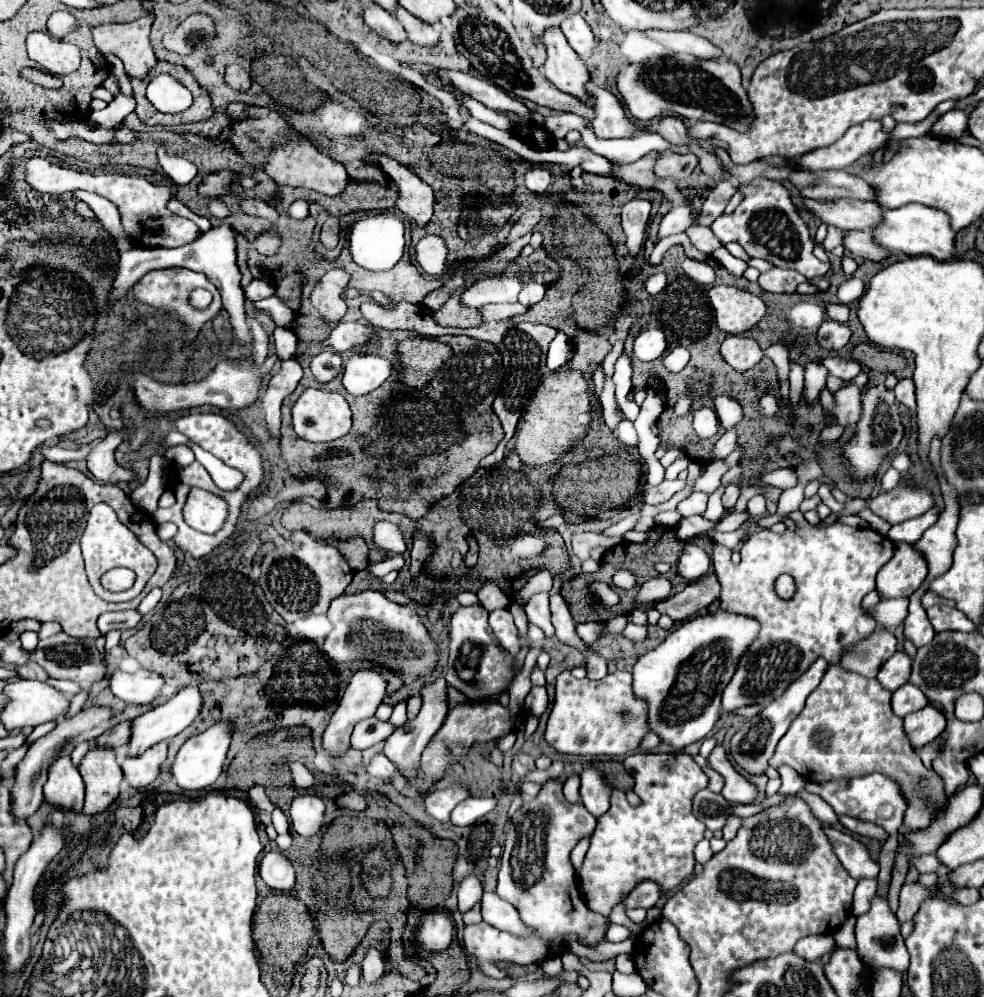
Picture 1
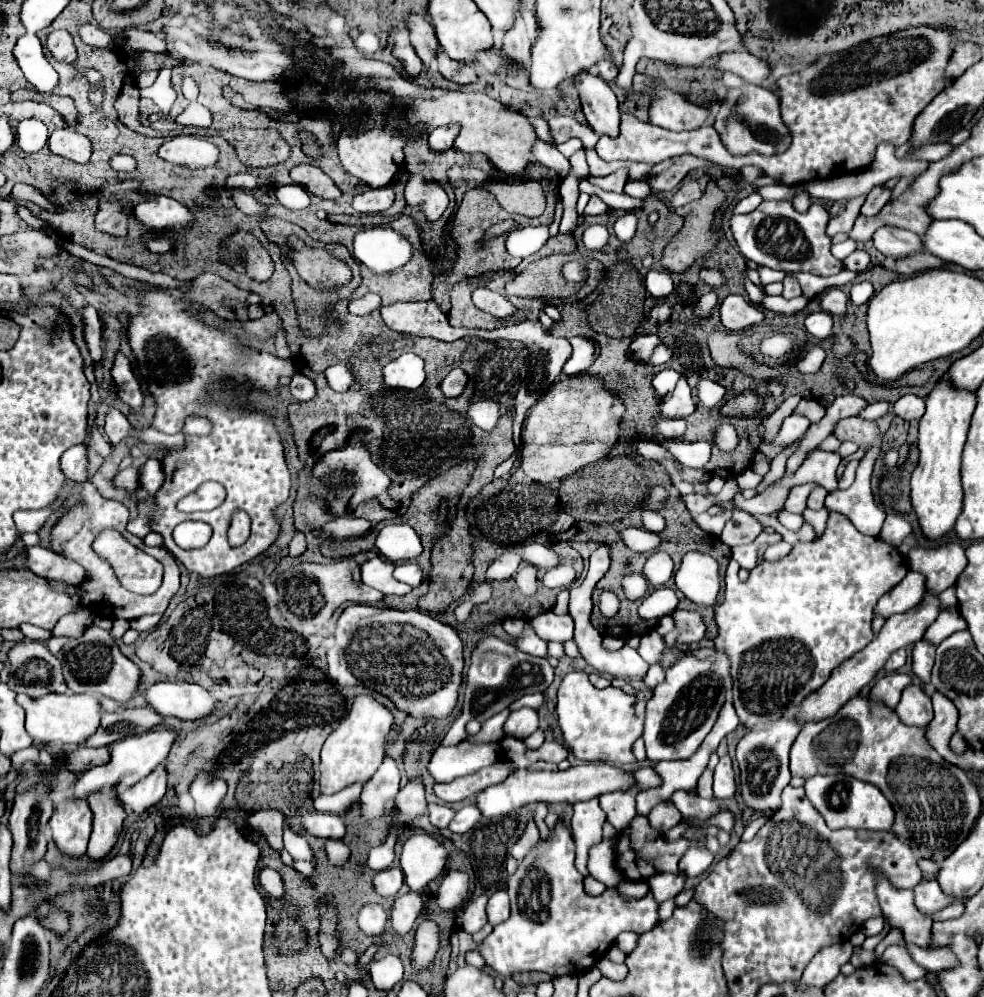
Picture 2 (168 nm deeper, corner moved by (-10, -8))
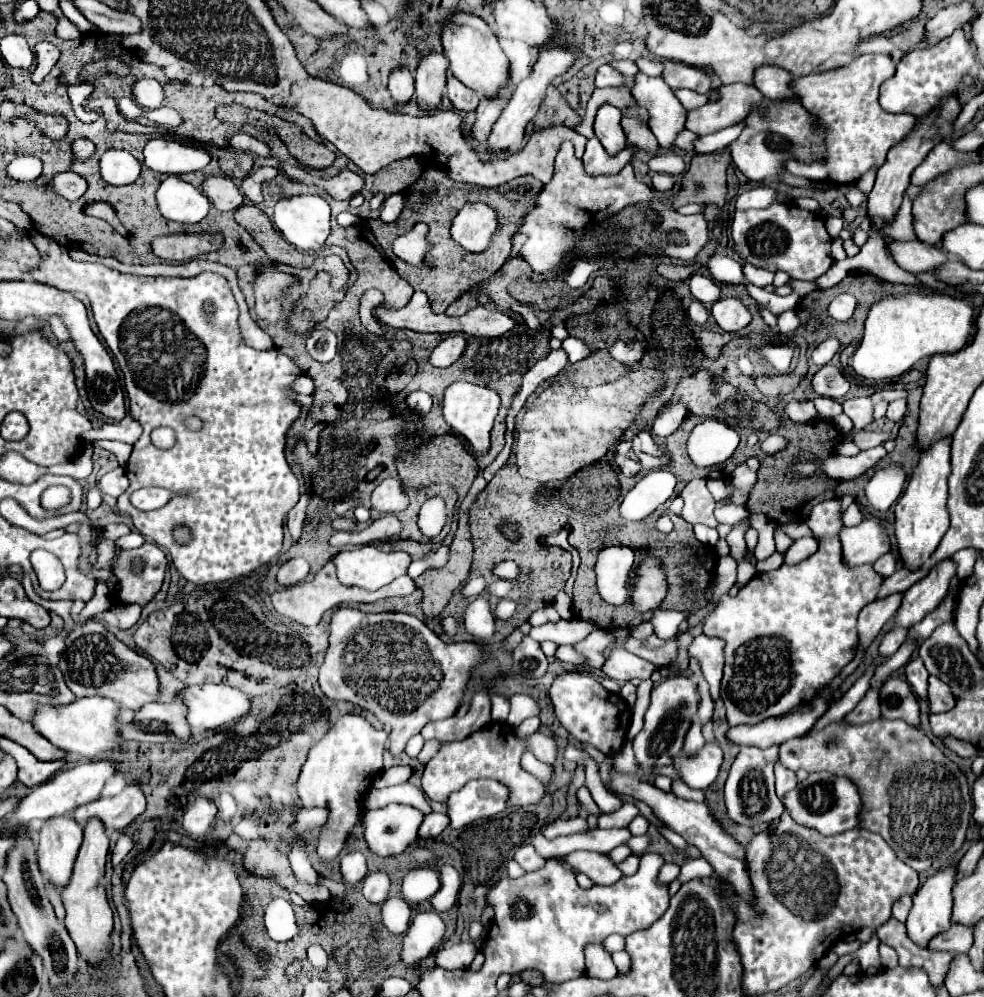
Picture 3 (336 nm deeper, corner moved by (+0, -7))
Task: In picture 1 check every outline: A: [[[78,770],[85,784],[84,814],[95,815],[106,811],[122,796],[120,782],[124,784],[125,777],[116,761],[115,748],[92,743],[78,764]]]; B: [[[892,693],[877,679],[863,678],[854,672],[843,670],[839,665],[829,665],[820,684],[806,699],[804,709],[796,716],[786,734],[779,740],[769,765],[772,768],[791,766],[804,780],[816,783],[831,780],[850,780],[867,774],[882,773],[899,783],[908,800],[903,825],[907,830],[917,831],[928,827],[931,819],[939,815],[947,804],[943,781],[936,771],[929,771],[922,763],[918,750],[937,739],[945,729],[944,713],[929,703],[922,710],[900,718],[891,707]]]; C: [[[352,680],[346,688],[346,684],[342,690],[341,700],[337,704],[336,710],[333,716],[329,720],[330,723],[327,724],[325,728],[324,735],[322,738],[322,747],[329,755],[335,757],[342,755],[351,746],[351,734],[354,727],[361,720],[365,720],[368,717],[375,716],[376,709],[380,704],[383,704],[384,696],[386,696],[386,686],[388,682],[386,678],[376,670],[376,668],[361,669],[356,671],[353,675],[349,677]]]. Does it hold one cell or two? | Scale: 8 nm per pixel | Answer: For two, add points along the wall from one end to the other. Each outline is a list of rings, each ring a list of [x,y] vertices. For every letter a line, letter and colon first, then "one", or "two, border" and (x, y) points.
A: one
B: two, border (903, 719), (903, 732), (909, 743), (917, 750)
C: one

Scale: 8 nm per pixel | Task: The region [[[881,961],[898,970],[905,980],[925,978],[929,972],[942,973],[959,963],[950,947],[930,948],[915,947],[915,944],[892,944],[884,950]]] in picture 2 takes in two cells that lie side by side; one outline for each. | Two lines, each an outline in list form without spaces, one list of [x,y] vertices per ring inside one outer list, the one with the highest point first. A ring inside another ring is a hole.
[[[903,943],[888,946],[883,953],[880,962],[896,968],[905,980],[919,980],[919,978],[925,978],[926,974],[928,974],[925,968],[920,967],[910,957]]]
[[[915,944],[904,945],[911,958],[926,971],[942,973],[959,963],[959,960],[950,947],[930,948],[930,950],[915,947]]]

